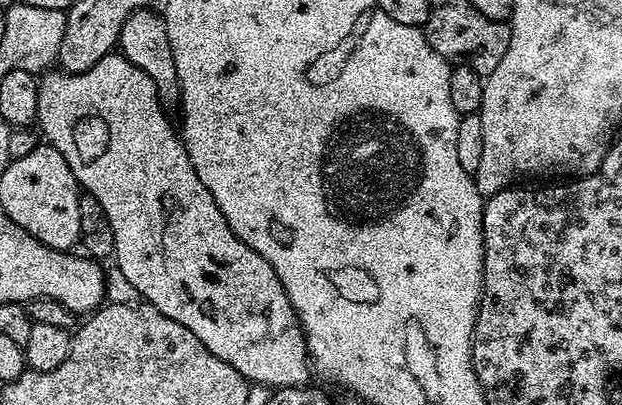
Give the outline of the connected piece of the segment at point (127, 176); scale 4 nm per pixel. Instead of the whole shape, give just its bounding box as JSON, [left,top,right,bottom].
[37,53,311,389]

